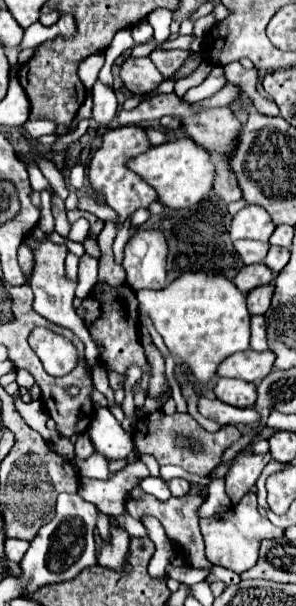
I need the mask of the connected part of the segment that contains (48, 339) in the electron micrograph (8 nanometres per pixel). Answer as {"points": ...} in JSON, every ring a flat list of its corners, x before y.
{"points":[[36,328,30,334,30,346,44,364,44,370,52,376,68,374,78,360,74,344,62,336,56,336,48,328]]}

